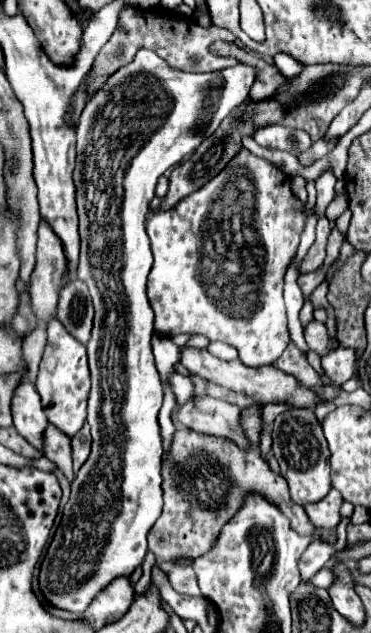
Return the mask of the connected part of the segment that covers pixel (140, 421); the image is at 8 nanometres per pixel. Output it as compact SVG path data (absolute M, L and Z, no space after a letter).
M140 48L134 56L134 60L126 66L122 66L120 70L116 70L108 82L96 92L96 96L88 102L88 106L84 108L80 120L78 120L78 164L74 170L74 184L76 184L76 196L78 196L78 216L80 216L80 236L82 236L82 248L80 248L80 264L78 264L78 278L86 280L92 300L94 300L94 328L92 328L92 338L88 342L88 362L90 362L90 372L92 372L92 390L90 390L90 400L88 400L88 424L92 426L92 452L90 458L82 464L82 468L78 470L76 478L72 480L72 494L68 504L64 506L62 512L62 520L60 526L54 532L54 538L46 550L46 556L40 564L40 574L38 574L38 586L46 598L48 604L60 608L60 610L68 610L72 614L82 614L88 604L96 598L96 594L106 588L114 578L118 576L130 576L134 572L134 568L138 564L142 564L144 554L148 550L146 544L146 536L150 532L150 528L154 526L154 522L158 520L158 516L162 514L162 476L160 476L160 464L162 464L162 436L160 436L160 424L158 424L158 412L162 408L162 382L158 376L158 370L154 366L154 354L152 354L152 334L154 334L154 312L148 304L146 298L146 276L152 268L152 252L150 252L150 242L148 242L148 234L146 234L146 214L148 214L148 204L154 198L154 188L158 178L172 166L176 166L186 154L192 154L204 138L208 138L218 126L220 122L236 108L240 106L246 98L248 92L254 84L258 76L258 70L254 66L242 64L238 62L232 68L224 68L220 72L210 72L210 74L188 74L188 72L180 72L174 70L166 64L166 60L162 60L154 50L148 48Z

